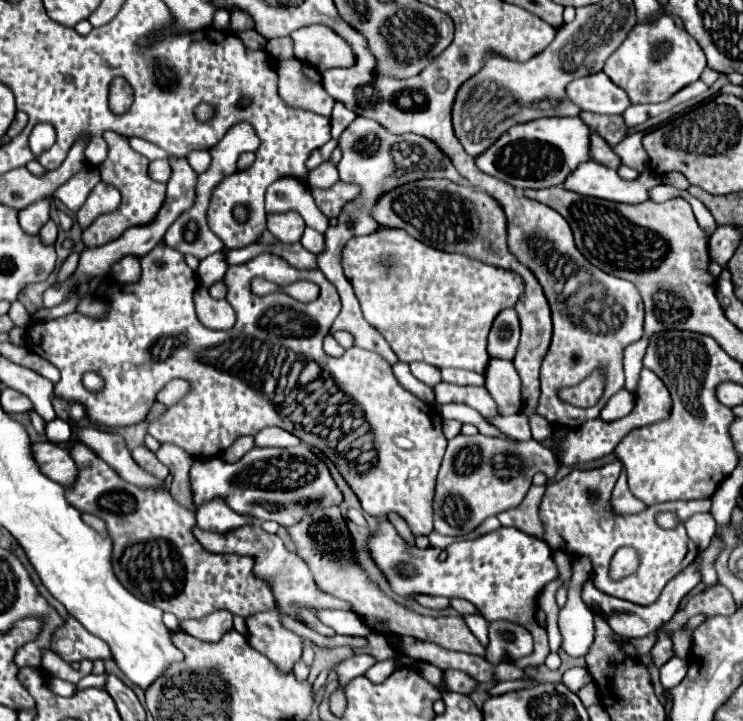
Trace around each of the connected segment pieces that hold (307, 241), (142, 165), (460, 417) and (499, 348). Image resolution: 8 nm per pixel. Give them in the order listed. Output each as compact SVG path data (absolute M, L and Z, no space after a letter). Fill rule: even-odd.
M306 228L306 230L304 230L304 234L302 234L300 244L302 244L308 252L318 254L318 252L322 252L322 250L324 250L324 236L322 236L320 232L316 232L316 230Z
M130 148L108 152L108 158L98 166L98 168L100 168L100 176L102 176L102 182L114 184L114 188L118 188L118 192L122 194L122 202L120 202L120 206L118 206L114 212L98 216L98 218L82 232L82 242L86 244L86 248L96 248L96 246L108 244L108 242L116 240L126 228L146 226L146 224L150 224L152 220L156 220L158 210L162 208L164 198L166 198L166 184L154 182L154 180L148 176L146 166L148 166L148 160L146 160L142 154L138 154L138 152L130 150Z
M445 404L438 407L438 411L443 419L454 419L460 421L462 424L472 424L484 435L511 440L511 438L502 434L497 428L489 424L480 413L464 404Z
M514 308L502 310L492 322L490 334L488 334L488 352L496 358L514 358L516 346L520 340L520 324Z

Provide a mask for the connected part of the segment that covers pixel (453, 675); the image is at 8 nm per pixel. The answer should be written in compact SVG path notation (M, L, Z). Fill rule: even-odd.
M457 670L444 671L444 680L454 680L454 692L464 695L468 695L470 690L474 690L478 686L476 680L470 680L470 676Z

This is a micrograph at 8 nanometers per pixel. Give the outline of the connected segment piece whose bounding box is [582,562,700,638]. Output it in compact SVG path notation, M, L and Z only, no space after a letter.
M692 562L674 580L670 580L666 584L666 588L662 590L660 598L654 604L650 604L650 606L640 606L640 604L634 604L634 602L628 602L628 600L620 600L620 598L608 596L608 594L604 594L604 592L600 592L600 590L594 588L592 578L586 582L586 586L582 590L582 600L588 606L588 610L592 614L600 614L610 624L610 628L616 634L620 634L624 638L644 638L650 632L656 632L662 624L666 624L676 614L676 610L678 610L682 598L686 596L686 592L690 592L698 582L700 582L700 574L698 574L698 568L696 568L696 562Z

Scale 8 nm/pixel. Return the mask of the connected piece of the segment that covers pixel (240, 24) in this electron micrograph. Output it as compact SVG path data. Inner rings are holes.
M234 8L230 14L230 32L246 32L254 28L254 22L248 14L244 14L240 8Z

